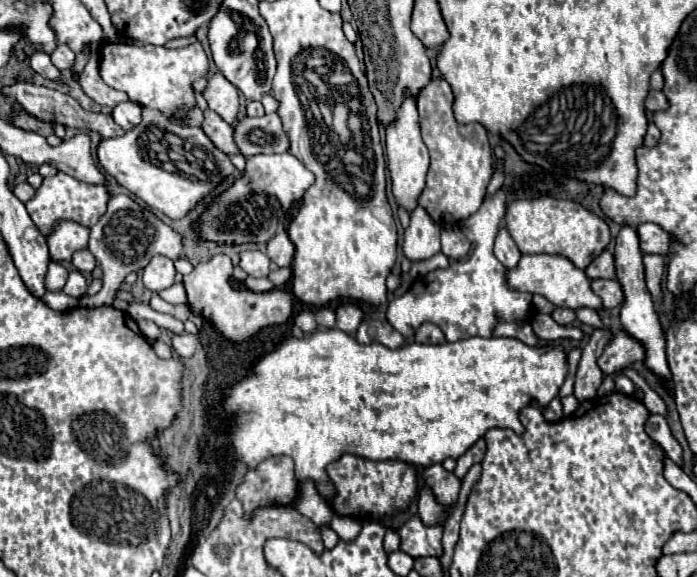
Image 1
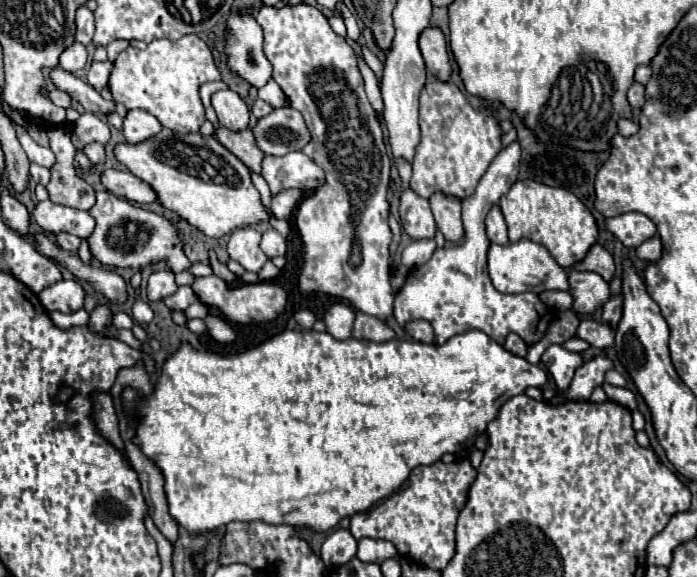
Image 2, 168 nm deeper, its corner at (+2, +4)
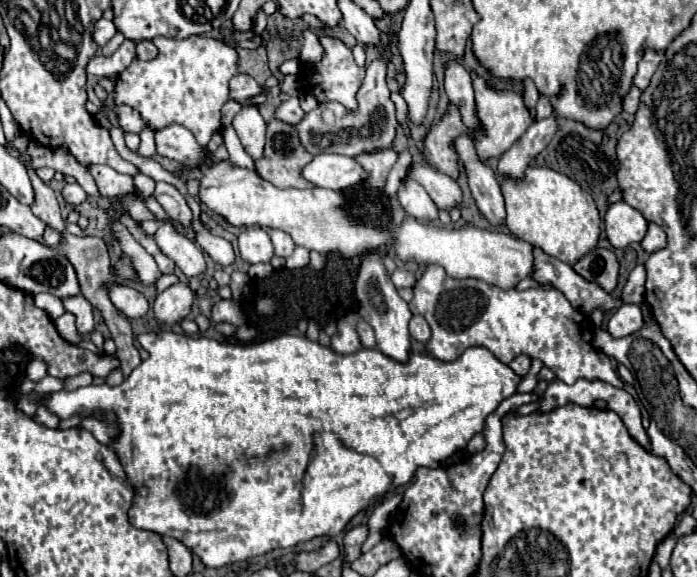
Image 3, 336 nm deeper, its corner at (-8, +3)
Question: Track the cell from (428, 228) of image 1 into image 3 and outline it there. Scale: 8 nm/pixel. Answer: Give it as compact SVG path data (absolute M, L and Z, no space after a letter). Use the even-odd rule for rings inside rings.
M405 178L399 186L399 192L397 192L397 198L401 202L401 206L405 208L405 212L413 218L417 218L419 222L433 222L439 214L435 202L427 196L425 188L411 180L411 178Z

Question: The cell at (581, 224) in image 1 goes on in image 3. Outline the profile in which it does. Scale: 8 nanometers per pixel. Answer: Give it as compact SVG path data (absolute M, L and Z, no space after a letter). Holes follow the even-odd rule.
M529 166L523 178L501 180L501 192L507 210L505 224L517 238L543 248L549 256L567 264L575 264L581 256L595 248L601 232L597 206L593 198L571 178L551 168Z

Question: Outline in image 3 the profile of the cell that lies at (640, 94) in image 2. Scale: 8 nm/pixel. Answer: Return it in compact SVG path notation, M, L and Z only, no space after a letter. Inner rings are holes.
M633 86L633 88L625 94L625 98L623 98L623 112L635 114L635 110L637 110L637 106L639 106L639 96L641 96L641 92Z

